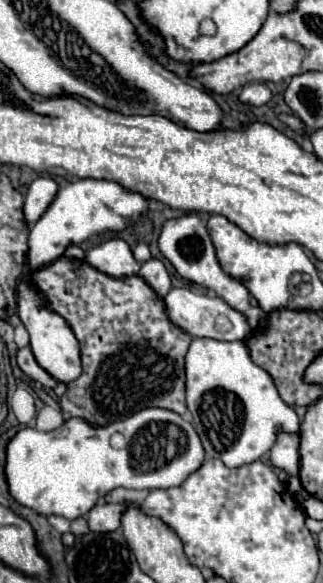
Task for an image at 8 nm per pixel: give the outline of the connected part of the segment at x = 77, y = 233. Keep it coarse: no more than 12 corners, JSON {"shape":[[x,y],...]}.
{"shape":[[73,180],[29,234],[39,270],[147,210],[109,180]]}

